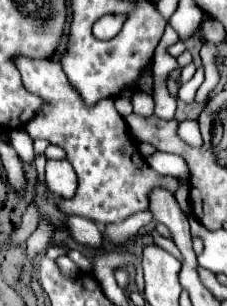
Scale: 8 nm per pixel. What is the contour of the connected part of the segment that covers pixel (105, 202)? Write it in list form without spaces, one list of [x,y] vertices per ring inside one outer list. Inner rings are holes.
[[[27,59],[17,61],[23,85],[27,91],[45,99],[43,117],[35,117],[27,123],[27,131],[33,139],[47,139],[67,151],[67,159],[77,171],[77,191],[71,199],[59,199],[59,209],[67,215],[81,215],[95,223],[117,223],[137,211],[149,209],[147,195],[155,187],[165,187],[171,193],[177,191],[175,177],[163,177],[155,173],[139,155],[139,149],[129,135],[123,117],[117,113],[113,99],[101,99],[93,107],[87,107],[65,79],[65,73],[57,61],[51,59]]]

